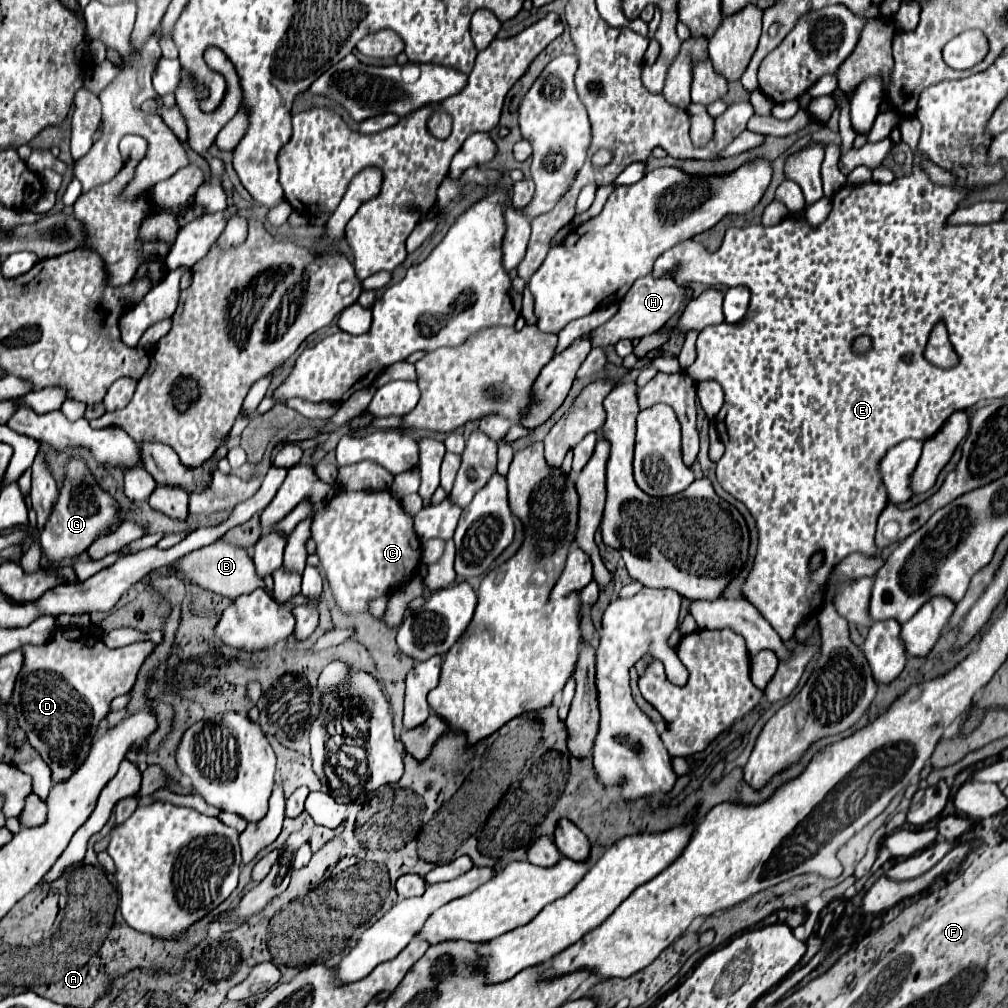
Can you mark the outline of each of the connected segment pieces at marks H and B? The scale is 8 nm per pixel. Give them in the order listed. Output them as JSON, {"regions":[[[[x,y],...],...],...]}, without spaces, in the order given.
{"regions":[[[[669,273],[661,279],[655,279],[651,275],[641,277],[633,283],[629,293],[621,299],[619,313],[613,319],[609,319],[607,323],[603,323],[601,327],[585,333],[583,337],[587,337],[591,341],[591,347],[601,347],[601,349],[615,345],[621,339],[635,339],[635,337],[639,339],[643,335],[649,335],[653,331],[661,329],[687,301],[689,301],[689,291],[683,289],[681,285],[677,285]]],[[[217,541],[217,543],[213,543],[213,545],[205,547],[205,549],[199,549],[197,553],[189,553],[189,557],[183,557],[181,561],[177,561],[175,567],[169,567],[169,569],[175,569],[183,581],[187,579],[187,581],[199,583],[201,587],[205,587],[205,589],[209,589],[213,593],[219,593],[223,597],[235,599],[239,595],[253,593],[257,587],[265,589],[265,593],[269,593],[273,597],[273,591],[267,589],[263,579],[257,575],[251,553],[245,547],[231,545],[227,541]]]]}

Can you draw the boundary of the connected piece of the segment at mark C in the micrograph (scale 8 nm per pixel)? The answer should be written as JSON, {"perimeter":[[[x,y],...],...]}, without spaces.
{"perimeter":[[[341,491],[315,511],[311,535],[317,543],[321,571],[329,579],[337,605],[347,613],[365,613],[371,599],[387,597],[419,569],[421,543],[413,531],[413,519],[387,491]]]}

